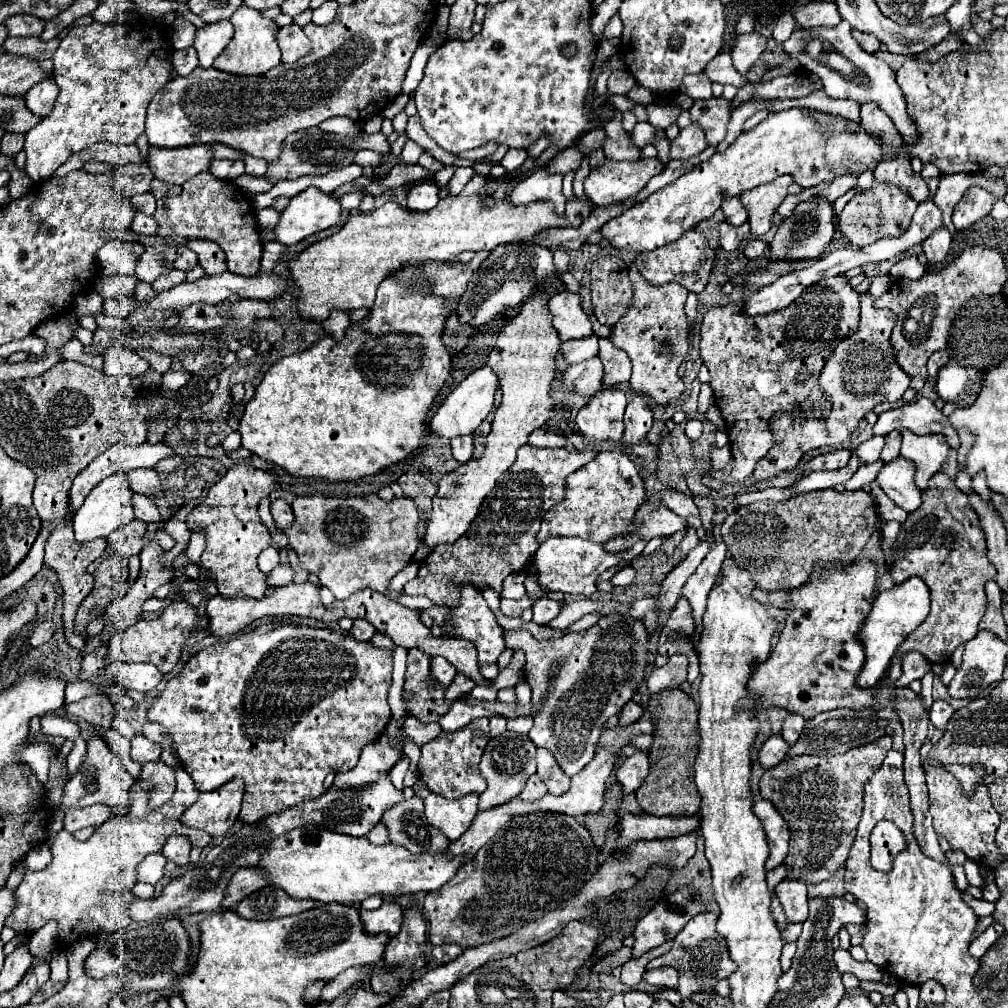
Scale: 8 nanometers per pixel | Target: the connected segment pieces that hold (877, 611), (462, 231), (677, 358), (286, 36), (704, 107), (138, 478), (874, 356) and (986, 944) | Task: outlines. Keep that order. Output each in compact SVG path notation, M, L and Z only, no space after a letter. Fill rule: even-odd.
M912 576L906 582L894 586L892 590L880 592L874 598L872 610L864 620L864 626L860 628L860 638L862 638L860 642L864 642L864 652L866 652L864 670L860 670L856 678L856 684L860 688L874 688L880 682L900 642L904 642L904 638L924 622L928 612L930 612L930 592L918 576Z
M476 174L466 184L466 188L462 190L460 196L446 196L430 212L412 212L412 210L398 206L396 202L386 202L384 206L380 206L378 210L374 210L370 214L352 214L348 218L348 222L340 228L340 232L336 232L334 236L330 236L322 242L312 244L298 258L288 262L290 276L298 286L298 296L300 296L298 310L302 312L302 316L322 322L328 318L328 314L332 310L352 312L356 308L370 308L374 304L376 288L382 282L382 278L390 272L404 268L404 266L422 266L430 260L444 262L464 250L472 250L472 252L494 250L496 246L506 244L506 242L516 242L520 238L532 238L534 234L538 234L546 228L552 228L552 226L554 228L558 228L558 226L578 228L584 222L584 218L588 218L588 214L590 214L588 202L584 202L576 196L572 200L568 200L566 216L556 216L552 202L530 202L526 206L514 206L512 202L502 202L502 200L494 200L492 196L486 196L482 192L482 186L484 186L484 176Z
M630 266L630 280L634 288L634 304L628 314L620 318L620 322L612 328L610 340L616 348L622 348L632 360L632 378L630 388L638 394L650 396L650 400L658 406L668 406L684 394L684 382L678 376L680 364L688 354L688 320L684 312L684 304L688 290L676 282L663 286L648 284L636 266ZM666 346L666 350L662 350Z
M296 24L278 30L278 46L282 50L282 62L296 62L298 58L312 50L308 36Z
M726 98L696 100L690 108L694 124L700 124L708 136L708 144L718 144L726 136L726 124L730 120L730 102Z
M132 470L126 474L130 480L130 488L138 494L144 494L148 498L162 498L164 488L160 484L160 478L154 470Z
M870 294L860 296L860 330L840 342L834 350L832 358L824 364L820 374L820 388L832 400L832 412L828 420L818 422L812 418L804 418L800 414L774 414L772 416L772 434L776 436L776 446L770 448L766 458L756 464L754 480L768 480L778 476L786 470L794 470L800 458L814 448L820 446L840 446L844 444L852 432L856 430L858 422L878 404L878 402L896 402L902 398L906 388L910 386L908 374L900 370L892 356L890 334L894 328L896 318L890 310L876 310L874 298Z
M994 922L986 932L982 932L982 934L972 942L972 946L970 946L970 954L972 954L974 958L982 958L982 956L986 954L986 950L992 948L994 942L996 942L1002 934L1004 934L1004 928L1002 928L1000 924Z

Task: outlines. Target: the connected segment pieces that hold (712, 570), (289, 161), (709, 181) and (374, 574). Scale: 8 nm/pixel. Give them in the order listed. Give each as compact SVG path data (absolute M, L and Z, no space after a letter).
M720 542L708 552L704 562L696 568L696 572L688 578L688 582L682 588L682 596L688 598L692 606L692 616L694 616L694 638L692 638L694 650L696 650L696 642L700 640L700 630L704 630L704 626L700 626L700 618L704 616L704 610L706 610L708 592L712 590L716 582L716 576L720 572L724 558L726 558L726 546L724 542Z
M318 126L302 130L302 132L294 132L284 140L284 152L280 160L270 162L266 178L268 180L272 178L272 182L278 182L278 180L296 180L300 176L322 176L334 168L348 166L350 154L356 150L374 150L384 156L390 152L390 144L386 142L386 136L380 132L378 134L362 132L360 136L342 136L342 134L322 132Z
M808 108L774 112L750 132L740 134L726 152L716 152L710 160L700 162L676 182L650 194L642 204L636 204L606 222L600 228L600 234L610 246L640 254L678 240L686 230L710 218L724 198L772 182L782 174L790 174L802 188L812 188L822 182L830 184L834 178L844 174L860 176L866 170L874 170L880 160L894 158L896 154L898 150L890 150L880 138L864 130L862 124L850 122L842 116Z
M376 494L364 496L364 498L326 498L326 496L306 496L296 498L292 502L292 510L296 516L296 522L292 528L284 530L288 536L290 548L298 554L300 566L320 578L320 584L330 588L332 594L338 600L348 598L356 590L372 588L386 592L388 580L394 578L408 562L412 562L412 556L418 548L418 510L412 498L394 498L392 502L380 500Z

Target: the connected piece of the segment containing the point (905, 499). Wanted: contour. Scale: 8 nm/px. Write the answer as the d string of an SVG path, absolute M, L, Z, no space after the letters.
M898 456L892 462L886 462L878 472L876 482L898 508L906 512L920 508L922 498L918 486L914 484L914 464L908 458Z

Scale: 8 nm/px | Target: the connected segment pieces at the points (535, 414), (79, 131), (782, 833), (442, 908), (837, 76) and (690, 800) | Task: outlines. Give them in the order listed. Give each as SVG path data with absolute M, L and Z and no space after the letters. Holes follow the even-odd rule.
M538 294L526 304L522 304L516 318L508 320L500 330L496 348L488 356L488 364L500 376L502 404L496 410L492 432L488 434L488 444L482 458L468 460L456 470L448 472L438 482L436 498L432 498L432 514L426 528L426 546L434 550L440 544L456 542L476 518L478 508L486 494L496 486L496 480L506 472L516 460L516 450L528 442L528 436L546 424L552 414L550 382L554 380L556 360L554 356L560 350L558 332L552 326L552 316L546 308L548 294Z
M94 22L90 26L74 26L60 42L58 50L54 52L54 70L52 78L60 88L60 96L56 106L48 118L38 122L26 134L26 174L34 180L48 180L56 172L58 166L66 162L66 158L74 152L84 150L96 142L112 142L112 144L134 144L136 138L144 132L146 108L154 94L158 94L170 80L172 70L172 46L166 36L160 32L150 34L146 38L144 24L116 24L104 26Z
M762 798L756 800L754 804L754 814L760 818L766 836L768 836L768 846L770 846L770 856L766 860L766 870L774 870L780 866L788 854L788 844L790 844L790 830L788 822L780 818L780 814L774 810L772 802L766 802Z
M532 812L508 820L496 836L480 848L476 858L466 866L460 866L458 874L448 880L440 890L428 892L424 898L424 916L428 918L430 930L428 938L434 946L456 942L462 948L486 944L520 930L528 922L542 918L548 910L564 904L568 898L576 896L580 888L598 870L598 848L592 844L590 832L572 816L556 812Z
M840 22L838 26L834 26L834 28L812 28L812 30L796 30L796 32L792 32L792 38L788 38L786 42L784 42L784 50L786 50L786 54L790 54L792 58L798 58L800 60L800 64L806 68L806 70L810 70L812 74L816 74L822 82L824 82L824 90L826 90L826 94L830 96L830 98L852 98L852 100L856 100L856 102L866 102L866 100L870 100L870 102L878 102L880 104L880 108L892 118L892 122L896 124L896 128L898 128L898 132L900 134L904 134L904 138L908 140L908 142L912 142L914 138L916 138L916 126L914 126L914 122L908 118L908 112L906 112L906 108L904 108L904 96L902 96L902 92L900 92L900 86L896 84L896 76L894 76L894 72L890 70L890 66L884 62L884 60L880 60L880 58L876 58L874 54L868 54L868 52L864 52L860 46L856 46L856 40L852 38L852 28L848 26L848 22ZM814 40L820 40L822 42L822 62L820 60L816 60L816 58L812 58L810 54L808 54L808 46L814 42ZM832 54L840 54L842 56L842 60L846 60L848 62L848 68L838 68L838 66L834 66L832 62L830 62L830 56Z
M680 688L660 694L648 706L656 706L654 716L658 720L652 736L654 742L648 752L650 774L636 792L636 800L644 812L654 816L694 816L700 810L700 794L694 782L696 750L700 748L698 706Z

